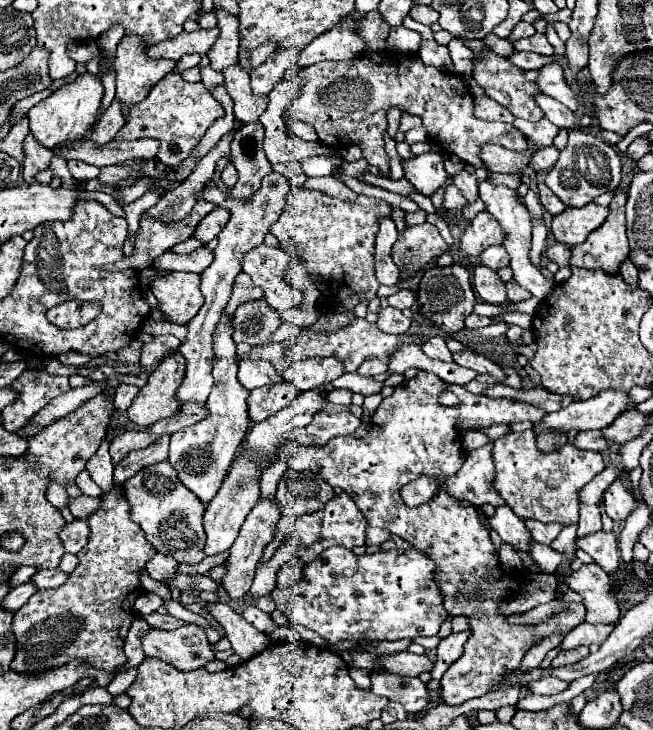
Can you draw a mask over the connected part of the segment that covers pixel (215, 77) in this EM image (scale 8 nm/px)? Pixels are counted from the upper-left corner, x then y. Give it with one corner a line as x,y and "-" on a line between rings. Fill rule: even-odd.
202,67
202,83
206,87
222,85
222,71
214,71
212,67

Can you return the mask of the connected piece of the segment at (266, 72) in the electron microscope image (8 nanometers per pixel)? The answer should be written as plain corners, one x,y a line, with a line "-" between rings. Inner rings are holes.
276,49
260,67
250,71
250,87
258,95
266,95
282,79
284,71
298,63
298,53
302,49

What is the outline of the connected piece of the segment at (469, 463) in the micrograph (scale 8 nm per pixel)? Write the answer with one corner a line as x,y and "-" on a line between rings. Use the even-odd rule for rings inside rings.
490,425
490,427
480,429
480,431
488,435
488,443
484,447
470,451
462,469
456,475
448,477
444,485
446,485
448,493
456,499
472,501
478,507
482,507
484,503
498,507
498,505
504,505
504,499
492,487
492,483
494,483
492,445
498,437
508,435
510,427
508,425

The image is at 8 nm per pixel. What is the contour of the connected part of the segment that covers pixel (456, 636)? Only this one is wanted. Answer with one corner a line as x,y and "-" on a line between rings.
464,631
464,633
450,633
446,639
440,641
440,645
436,649
438,659
436,659
436,665
430,673
432,679
440,679
446,673
446,669
462,657
464,643
468,641
468,637
470,637
470,631

